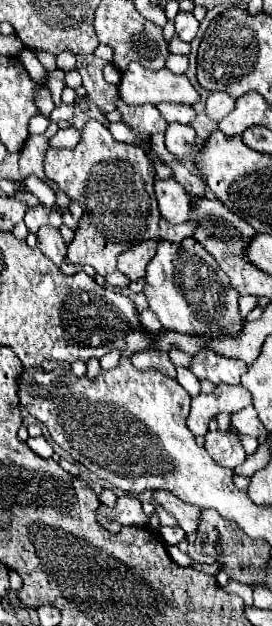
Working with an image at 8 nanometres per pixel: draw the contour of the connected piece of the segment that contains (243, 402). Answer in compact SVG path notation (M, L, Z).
M217 385L211 395L199 393L191 401L191 411L187 415L187 427L193 435L205 435L209 421L227 411L227 413L237 413L251 405L251 393L247 393L245 387L237 385Z

